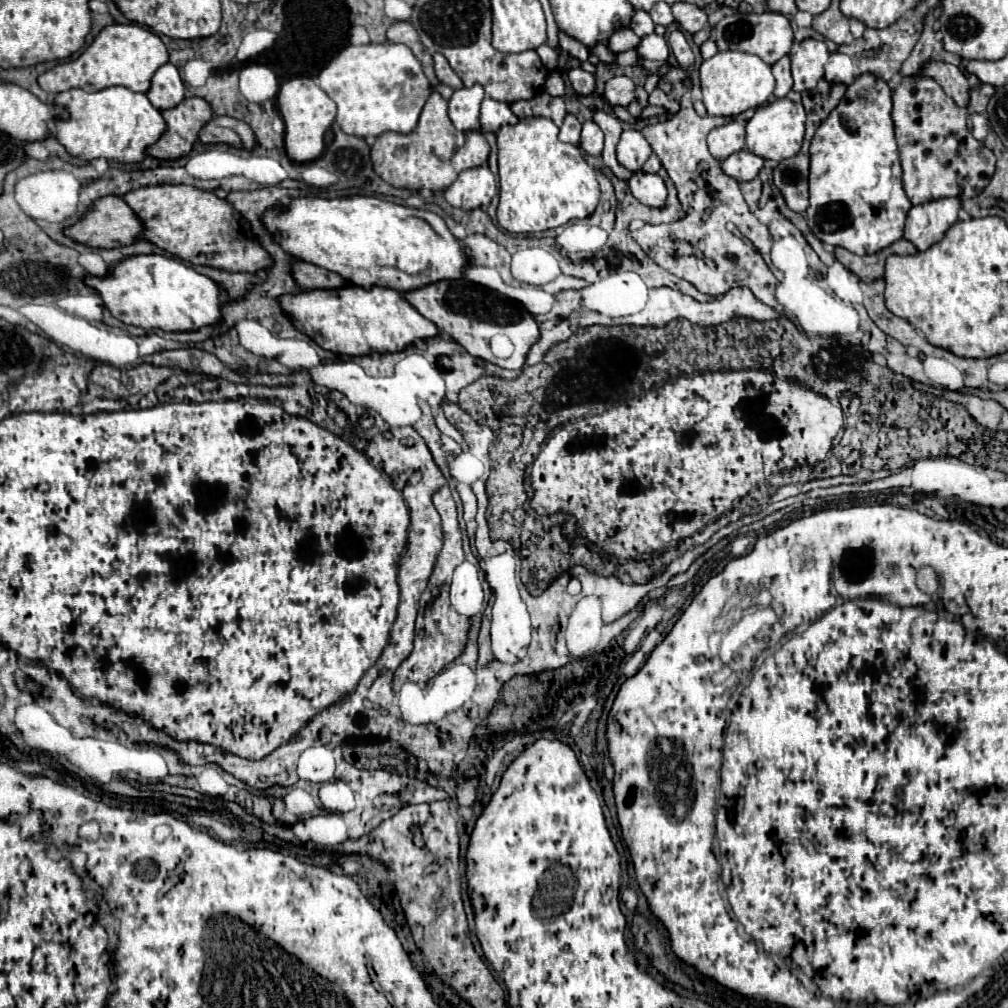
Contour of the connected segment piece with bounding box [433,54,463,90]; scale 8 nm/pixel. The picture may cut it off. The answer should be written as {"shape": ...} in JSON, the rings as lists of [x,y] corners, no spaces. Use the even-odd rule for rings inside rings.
{"shape":[[[435,54],[435,56],[433,56],[433,64],[435,64],[435,74],[437,74],[439,82],[451,86],[453,90],[457,90],[457,88],[463,86],[461,78],[451,70],[451,66],[449,66],[449,62],[445,60],[443,54]]]}

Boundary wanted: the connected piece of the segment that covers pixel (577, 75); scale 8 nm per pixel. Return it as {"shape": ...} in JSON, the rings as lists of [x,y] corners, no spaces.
{"shape":[[[569,68],[565,70],[569,80],[571,80],[571,86],[577,94],[591,94],[595,90],[595,78],[593,74],[585,72],[583,68]]]}

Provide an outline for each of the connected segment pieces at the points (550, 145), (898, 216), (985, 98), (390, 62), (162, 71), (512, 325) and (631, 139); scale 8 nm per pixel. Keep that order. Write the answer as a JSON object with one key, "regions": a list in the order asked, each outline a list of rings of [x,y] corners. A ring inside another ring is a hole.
{"regions":[[[[521,118],[513,126],[503,126],[497,132],[499,148],[499,208],[497,222],[503,230],[513,234],[535,234],[557,228],[575,218],[587,218],[599,204],[599,184],[595,170],[585,162],[579,146],[565,144],[557,138],[559,128],[549,118]]],[[[861,74],[851,86],[847,86],[845,96],[835,106],[835,110],[823,120],[817,128],[813,142],[811,142],[811,168],[809,168],[809,208],[807,208],[807,224],[811,232],[829,246],[841,246],[853,254],[873,254],[881,248],[887,248],[895,240],[903,238],[903,224],[911,202],[907,200],[901,188],[901,164],[897,154],[897,144],[893,136],[893,122],[891,122],[891,88],[885,80],[873,74]],[[879,166],[891,166],[891,192],[887,202],[879,206],[867,204],[861,198],[863,188],[871,188],[877,184]]],[[[979,84],[981,88],[979,90],[973,90],[971,88],[971,104],[969,104],[969,110],[971,112],[981,112],[981,110],[985,110],[985,106],[987,106],[987,102],[989,102],[989,96],[993,96],[993,92],[995,92],[995,88],[993,86],[985,86],[985,84]]],[[[365,44],[365,46],[345,46],[317,76],[319,88],[333,98],[337,104],[335,122],[341,126],[345,134],[353,134],[359,138],[379,136],[381,132],[411,132],[417,124],[419,112],[431,94],[431,84],[423,74],[421,62],[413,56],[413,52],[405,44]]],[[[163,64],[151,78],[151,86],[147,90],[149,102],[157,110],[167,110],[177,106],[187,96],[187,88],[179,76],[179,70],[173,64]]],[[[465,278],[433,282],[433,284],[427,284],[423,288],[403,292],[403,296],[421,316],[431,320],[439,330],[447,332],[469,354],[473,354],[477,358],[483,358],[487,362],[493,362],[497,366],[503,366],[503,368],[523,368],[529,346],[539,340],[537,322],[533,320],[533,316],[523,306],[519,306],[511,298],[505,298],[505,296],[497,294],[495,290],[483,288],[483,286],[473,284]],[[495,334],[509,336],[509,340],[515,346],[513,354],[507,360],[499,360],[497,356],[493,356],[493,352],[489,348],[489,340]]],[[[635,128],[623,130],[617,142],[617,160],[627,170],[639,170],[651,156],[651,146]]]]}

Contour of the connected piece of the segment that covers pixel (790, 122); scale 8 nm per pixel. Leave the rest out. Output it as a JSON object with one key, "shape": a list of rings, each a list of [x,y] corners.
{"shape":[[[775,98],[767,106],[757,108],[745,128],[747,128],[745,144],[751,154],[761,156],[765,160],[793,158],[801,150],[801,142],[805,134],[805,110],[801,104],[795,104],[789,98]]]}

